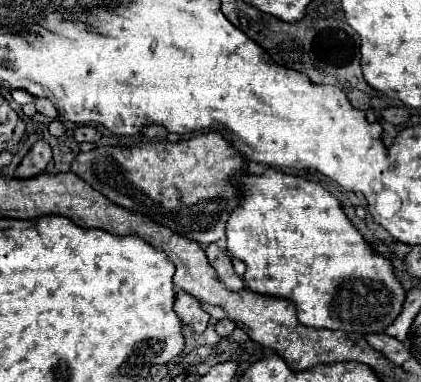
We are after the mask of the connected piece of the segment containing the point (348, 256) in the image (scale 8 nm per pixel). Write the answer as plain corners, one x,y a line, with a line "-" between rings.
267,169
265,175
241,175
241,177
237,177
237,181
241,181
241,185
243,185
245,201
249,203
249,207
237,207
231,213
231,217
227,221
227,251
247,265
243,279
247,281
251,291
261,293
261,295
271,295
271,297
285,297
285,299
293,301
297,307
297,317
299,317
301,325
315,327
315,329
341,329
341,331
351,331
351,333
361,333
361,335
383,333
399,317
403,303
405,303
405,289
403,289
401,281
397,279
397,275
393,273
393,263
385,255
377,253
373,249
373,245
353,227
353,223
343,213
337,197
333,197
329,191
325,191
319,183
313,183
303,177
287,175
277,169

